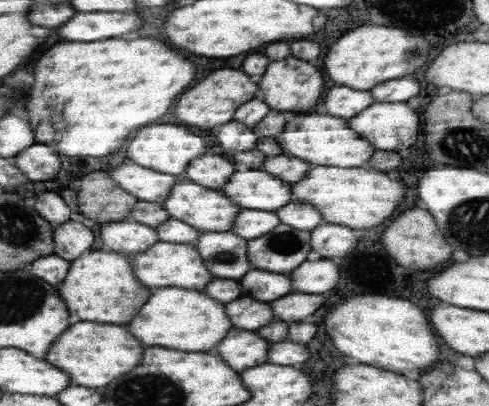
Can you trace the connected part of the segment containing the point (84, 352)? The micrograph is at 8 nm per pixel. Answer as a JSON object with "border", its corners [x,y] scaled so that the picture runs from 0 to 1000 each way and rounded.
{"border":[[[157,793],[112,837],[104,867],[96,867],[96,892],[112,897],[112,906],[129,906],[153,936],[157,951],[202,956],[219,951],[235,926],[247,926],[276,906],[288,887],[292,852],[276,837],[260,808],[235,798],[190,798],[190,793]]]}

